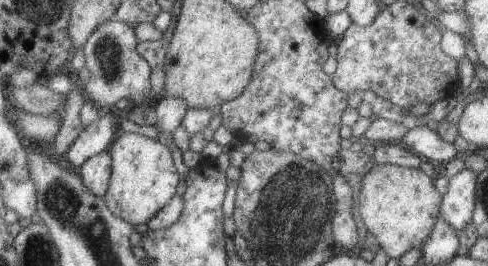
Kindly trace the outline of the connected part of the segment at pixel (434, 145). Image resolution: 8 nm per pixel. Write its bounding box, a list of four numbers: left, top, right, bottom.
[398,127,458,165]

